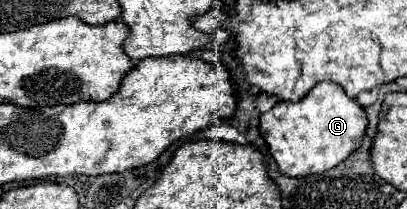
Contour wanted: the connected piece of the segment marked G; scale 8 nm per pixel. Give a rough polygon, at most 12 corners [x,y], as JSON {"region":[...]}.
{"region":[[336,83],[262,113],[280,173],[306,177],[360,147],[364,109]]}

